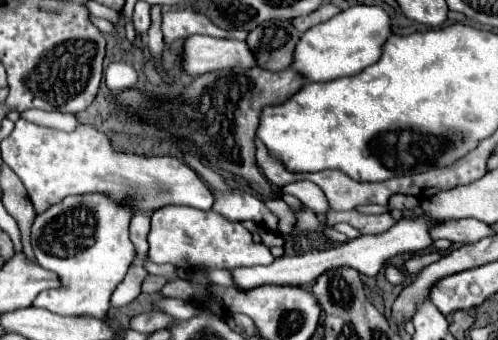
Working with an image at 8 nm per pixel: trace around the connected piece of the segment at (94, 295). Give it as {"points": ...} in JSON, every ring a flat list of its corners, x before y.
{"points":[[105,193,69,195,39,213,31,227,31,243,35,259,41,267,55,271,63,287,41,292,33,302,55,315,93,315,105,317,115,287,127,275,135,257,129,239,129,223,133,209,115,201]]}

